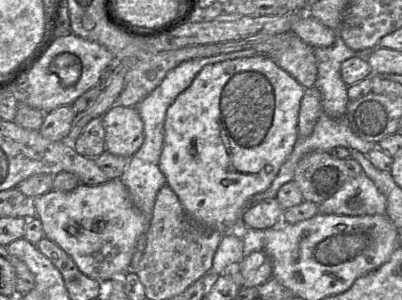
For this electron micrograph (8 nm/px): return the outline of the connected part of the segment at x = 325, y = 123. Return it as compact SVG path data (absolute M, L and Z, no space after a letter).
M322 112L319 116L312 133L307 137L299 137L292 153L288 156L286 161L281 166L277 176L271 183L270 187L262 193L255 194L252 196L246 203L245 210L250 209L255 206L258 202L264 199L273 199L276 198L276 195L279 189L286 183L293 180L295 168L300 161L300 159L307 153L312 151L325 151L331 152L336 147L345 147L355 149L365 155L367 155L370 151L378 147L378 143L368 142L361 139L357 136L345 115L345 118L331 118L326 113Z

